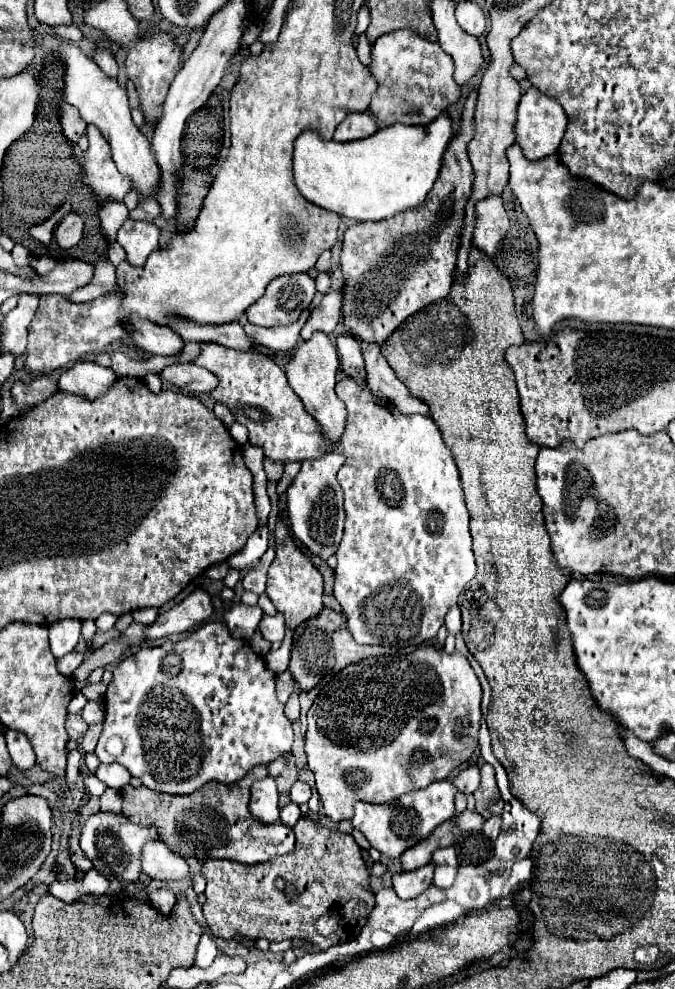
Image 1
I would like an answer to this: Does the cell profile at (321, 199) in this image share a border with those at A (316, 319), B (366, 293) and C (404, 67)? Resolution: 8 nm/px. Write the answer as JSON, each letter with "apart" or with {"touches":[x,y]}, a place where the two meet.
{"A":"apart","B":{"touches":[412,208]},"C":{"touches":[412,124]}}

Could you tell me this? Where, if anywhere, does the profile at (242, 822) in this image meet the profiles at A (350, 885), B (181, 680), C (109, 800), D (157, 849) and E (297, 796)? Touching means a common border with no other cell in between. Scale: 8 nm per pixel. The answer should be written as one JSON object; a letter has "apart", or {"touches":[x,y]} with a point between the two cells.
{"A":{"touches":[258,862]},"B":{"touches":[203,785]},"C":{"touches":[121,800]},"D":{"touches":[172,850]},"E":"apart"}

